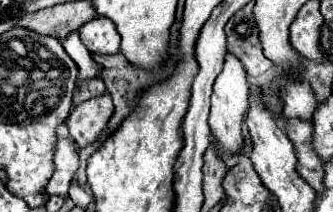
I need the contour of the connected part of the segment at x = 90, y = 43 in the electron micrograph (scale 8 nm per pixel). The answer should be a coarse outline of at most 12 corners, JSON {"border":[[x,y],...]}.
{"border":[[106,17],[80,27],[88,51],[114,55],[120,33]]}

